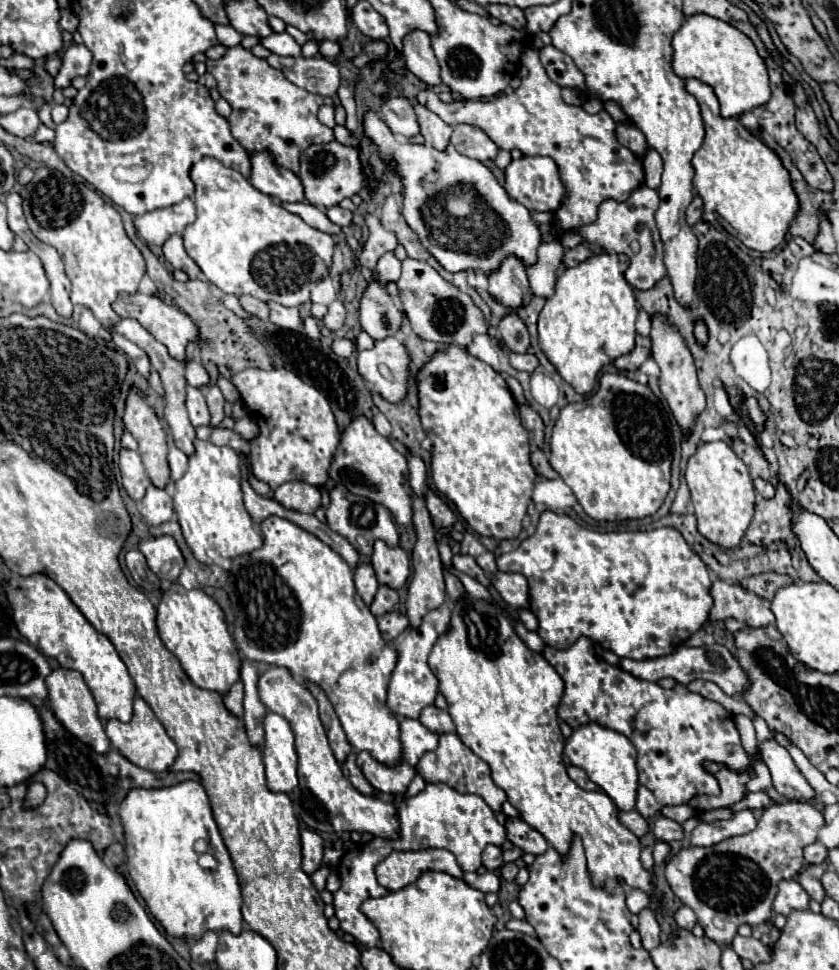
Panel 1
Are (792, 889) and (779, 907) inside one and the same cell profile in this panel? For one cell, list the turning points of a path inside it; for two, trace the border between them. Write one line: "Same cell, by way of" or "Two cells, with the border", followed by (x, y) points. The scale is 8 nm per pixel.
Same cell, by way of (781, 895)

